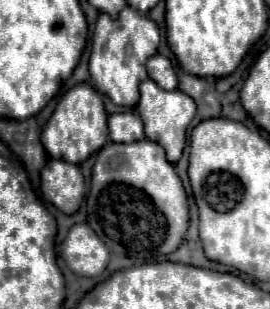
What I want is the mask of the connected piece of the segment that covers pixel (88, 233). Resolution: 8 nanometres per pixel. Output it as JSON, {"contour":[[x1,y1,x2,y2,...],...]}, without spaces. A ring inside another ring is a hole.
{"contour":[[75,224,61,244,65,264,79,276,99,276,109,264,109,250,89,224]]}

